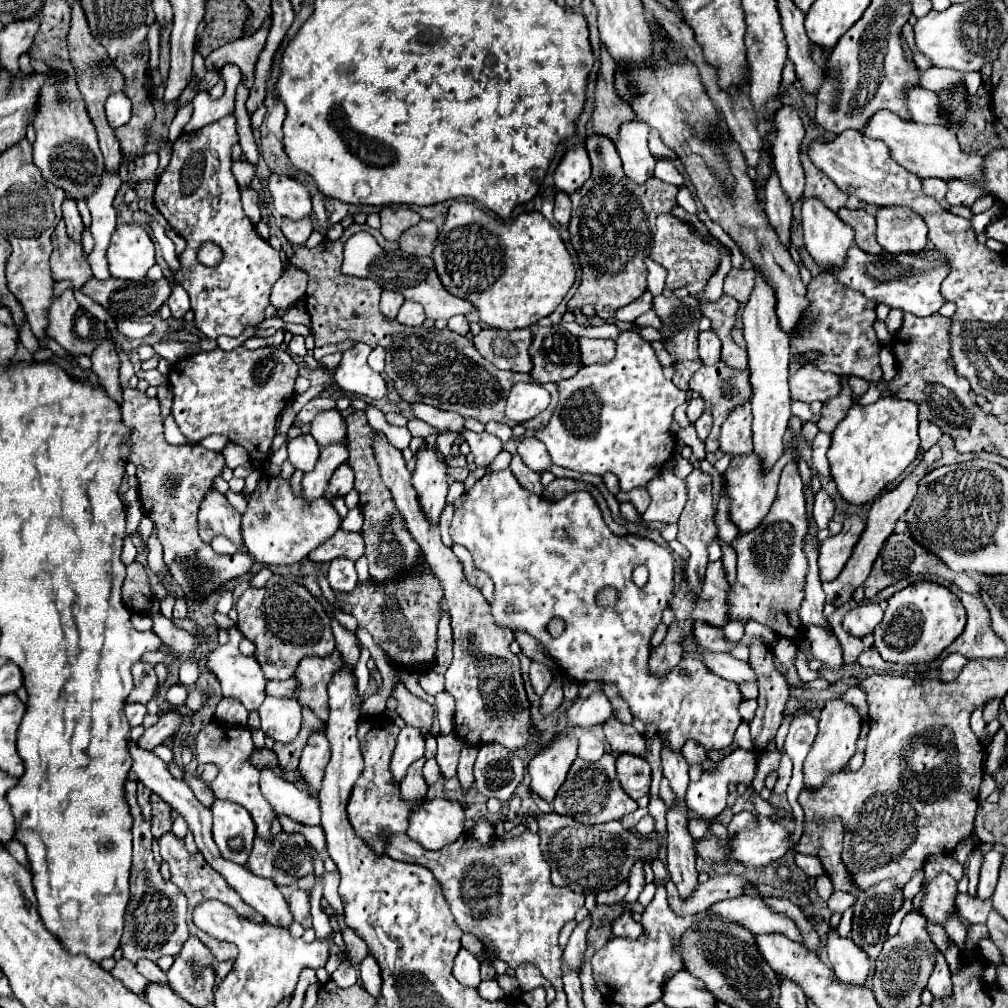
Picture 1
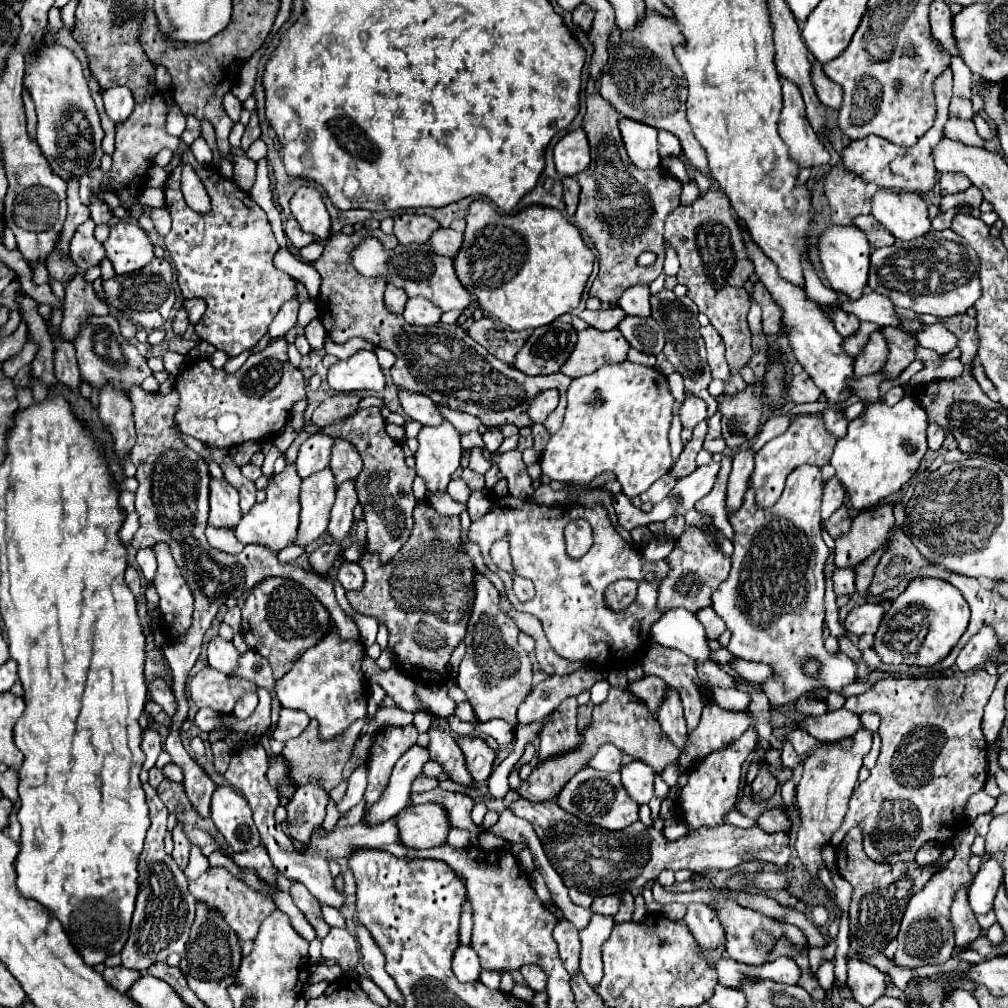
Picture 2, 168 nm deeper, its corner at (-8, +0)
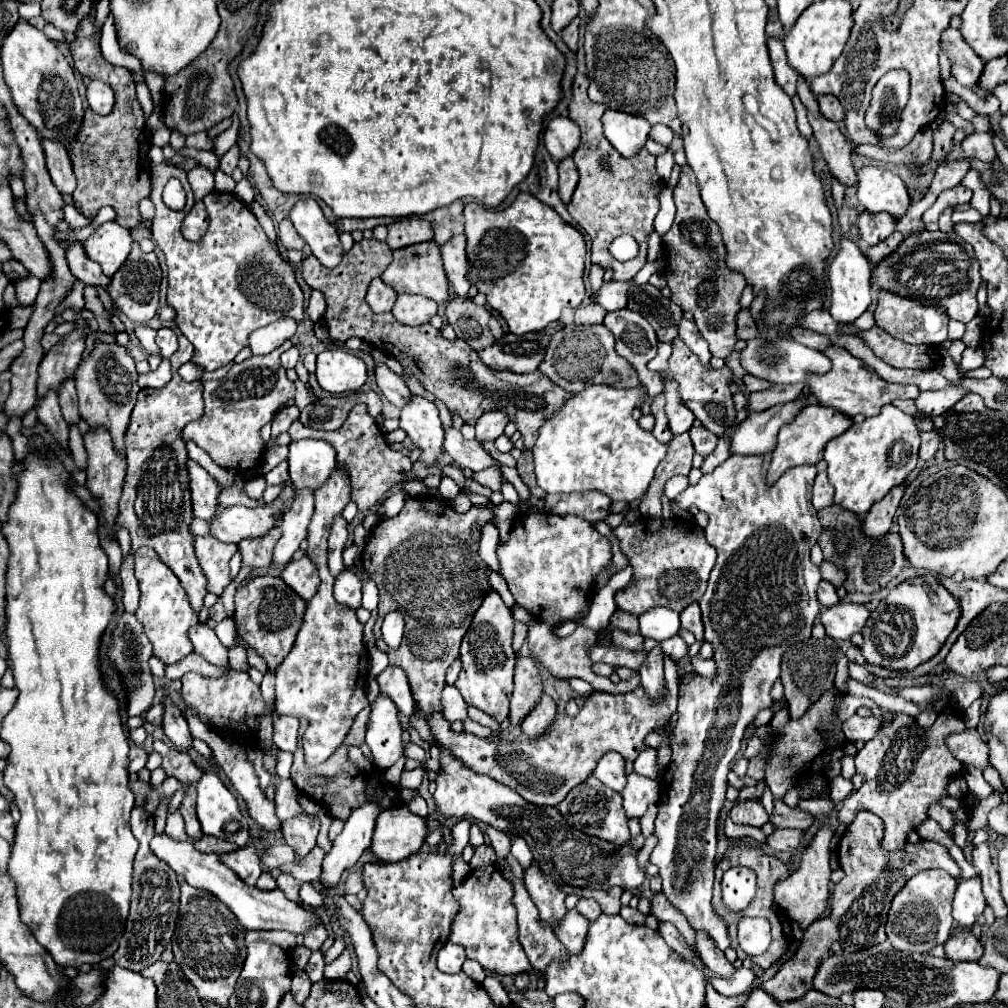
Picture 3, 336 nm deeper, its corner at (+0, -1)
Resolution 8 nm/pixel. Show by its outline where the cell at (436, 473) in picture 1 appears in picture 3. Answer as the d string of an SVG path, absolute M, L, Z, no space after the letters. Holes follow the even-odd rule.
M413 396L409 406L401 410L401 428L407 432L411 446L421 452L419 460L427 466L435 466L443 452L445 438L445 430L441 426L435 404Z

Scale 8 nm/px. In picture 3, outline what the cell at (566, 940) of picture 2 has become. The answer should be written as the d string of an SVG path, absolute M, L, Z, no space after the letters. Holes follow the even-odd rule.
M535 862L525 872L525 888L539 908L541 922L545 922L549 928L557 928L567 912L563 890L555 882L547 880Z

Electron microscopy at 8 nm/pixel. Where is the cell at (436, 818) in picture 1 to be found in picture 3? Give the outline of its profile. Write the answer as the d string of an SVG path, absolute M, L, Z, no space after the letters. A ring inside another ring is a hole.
M405 804L381 812L375 824L371 852L379 862L401 862L419 852L427 838L425 818L413 814Z

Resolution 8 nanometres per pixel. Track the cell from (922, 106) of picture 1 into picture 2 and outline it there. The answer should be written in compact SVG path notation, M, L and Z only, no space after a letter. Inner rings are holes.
M951 117L947 123L945 123L945 135L953 141L961 141L965 145L973 145L973 147L983 147L985 141L977 135L977 129L973 125L973 121L963 121L963 119L957 119L957 117Z

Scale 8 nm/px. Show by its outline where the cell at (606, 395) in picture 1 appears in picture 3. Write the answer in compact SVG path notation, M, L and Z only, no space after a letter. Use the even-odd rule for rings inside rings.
M589 384L587 388L573 392L563 406L539 428L539 438L533 446L535 456L535 476L537 484L545 492L587 492L587 490L599 490L605 492L611 500L625 500L633 502L641 498L655 474L655 468L661 464L661 460L667 454L667 444L659 442L653 432L647 432L639 426L639 422L633 416L633 410L645 400L647 388L635 386L635 388L615 388L609 384Z

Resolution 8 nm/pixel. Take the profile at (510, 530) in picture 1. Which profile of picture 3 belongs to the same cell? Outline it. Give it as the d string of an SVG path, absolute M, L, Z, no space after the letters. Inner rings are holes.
M523 512L509 532L507 542L499 542L497 546L497 558L499 558L499 574L505 578L515 604L525 608L533 618L557 626L563 622L577 622L581 614L589 608L591 596L597 586L597 578L603 570L611 566L611 542L601 536L591 522L577 518L577 516L557 516L549 512Z

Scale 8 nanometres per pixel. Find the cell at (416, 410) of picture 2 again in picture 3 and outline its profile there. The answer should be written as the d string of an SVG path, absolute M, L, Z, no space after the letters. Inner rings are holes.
M375 364L375 378L377 378L379 390L391 404L395 404L397 408L405 408L409 404L411 392L409 392L403 376L391 372L385 364Z

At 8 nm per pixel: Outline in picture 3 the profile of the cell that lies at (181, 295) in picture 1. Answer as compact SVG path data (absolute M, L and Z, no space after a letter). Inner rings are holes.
M159 328L157 330L157 346L161 348L161 356L169 358L177 350L177 336L171 328Z

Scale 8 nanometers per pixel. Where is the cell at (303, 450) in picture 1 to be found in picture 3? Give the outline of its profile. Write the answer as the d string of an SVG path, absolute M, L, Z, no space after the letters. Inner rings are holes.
M297 440L289 444L287 457L291 482L297 490L317 488L335 468L335 450L323 440Z

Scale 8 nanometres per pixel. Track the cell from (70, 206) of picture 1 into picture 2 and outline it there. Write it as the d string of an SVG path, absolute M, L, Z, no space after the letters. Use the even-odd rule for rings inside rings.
M87 219L85 223L81 223L77 227L77 231L75 231L73 239L71 239L69 253L71 253L71 259L75 261L75 265L81 271L87 271L89 267L99 265L105 259L105 249L95 239L93 229L95 229L95 223L91 219Z

